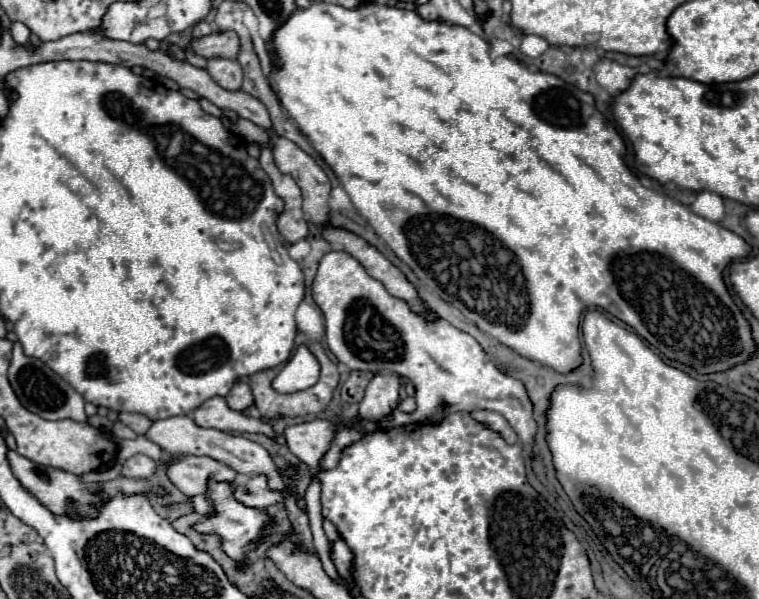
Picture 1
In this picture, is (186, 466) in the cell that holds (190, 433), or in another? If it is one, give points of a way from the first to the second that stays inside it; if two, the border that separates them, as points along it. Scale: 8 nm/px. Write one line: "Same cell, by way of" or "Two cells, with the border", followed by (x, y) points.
Two cells, with the border (180, 456), (207, 456), (213, 458), (215, 461), (222, 462), (223, 465), (230, 466), (231, 469), (236, 470), (236, 472), (239, 472), (239, 474)

